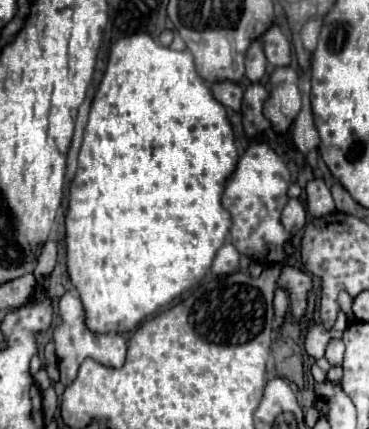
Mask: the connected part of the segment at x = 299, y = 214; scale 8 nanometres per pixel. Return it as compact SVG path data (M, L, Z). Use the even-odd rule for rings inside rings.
M290 199L282 211L280 221L288 233L292 233L292 235L298 233L306 223L306 211L304 211L302 203L298 199Z

